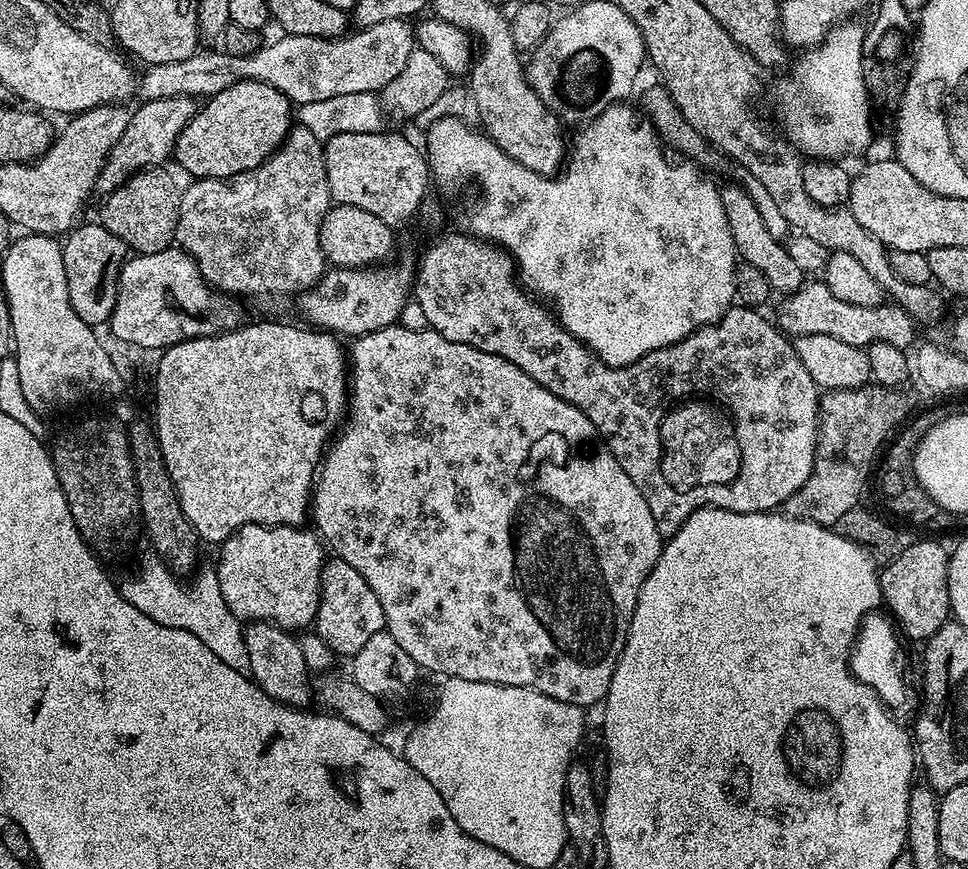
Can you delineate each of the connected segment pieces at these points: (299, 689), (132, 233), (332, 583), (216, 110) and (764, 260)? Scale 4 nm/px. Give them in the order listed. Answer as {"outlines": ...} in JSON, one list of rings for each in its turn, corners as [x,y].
{"outlines":[[[[252,622],[245,627],[244,630],[244,641],[246,642],[246,654],[250,654],[250,676],[251,679],[256,681],[256,685],[259,686],[266,694],[270,694],[270,698],[274,698],[280,704],[289,704],[292,708],[303,708],[307,709],[309,707],[308,704],[310,702],[313,703],[314,700],[314,684],[311,680],[308,681],[308,676],[310,677],[310,669],[308,663],[306,662],[306,658],[302,654],[302,650],[300,649],[299,639],[291,631],[280,628],[277,624],[266,624],[263,622]]],[[[143,170],[133,173],[124,184],[103,197],[104,209],[98,216],[110,234],[114,234],[136,254],[154,254],[175,241],[180,217],[180,196],[160,170]]],[[[339,558],[325,559],[324,569],[320,571],[320,605],[316,611],[314,631],[337,657],[345,658],[355,656],[366,642],[370,642],[370,638],[374,638],[374,634],[385,631],[378,594],[370,590],[366,578],[362,578],[350,562]]],[[[240,80],[207,101],[177,138],[174,160],[192,178],[221,180],[254,170],[283,144],[294,124],[294,108],[274,86],[264,81]]],[[[739,183],[723,185],[720,188],[722,206],[726,210],[726,218],[730,222],[730,234],[734,238],[736,255],[743,263],[762,270],[772,290],[780,294],[797,292],[806,283],[806,274],[802,266],[796,265],[790,258],[787,247],[770,234],[766,222],[762,222],[762,214],[758,214],[758,206],[754,206],[754,198]]]]}

